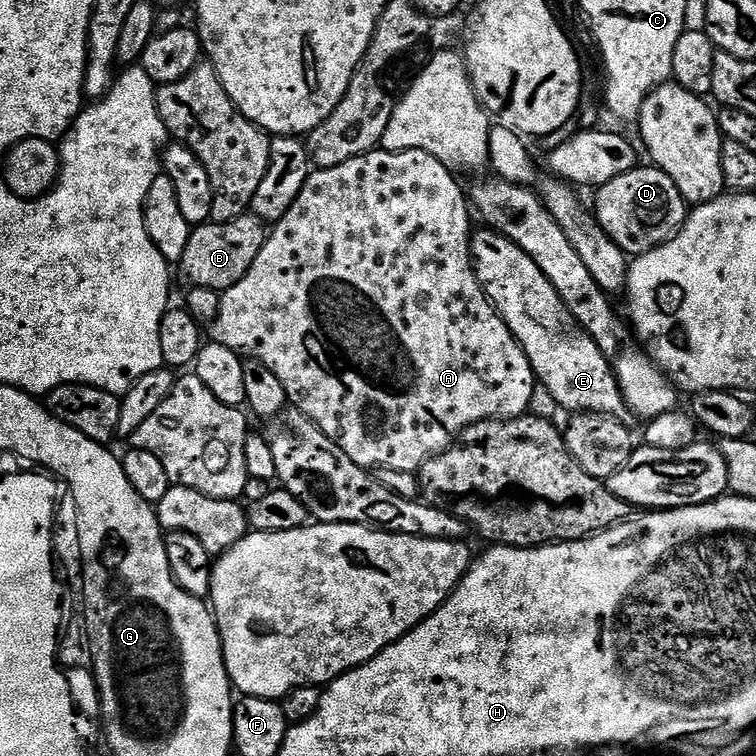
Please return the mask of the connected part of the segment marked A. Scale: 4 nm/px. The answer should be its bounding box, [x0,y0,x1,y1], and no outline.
[210,148,538,473]

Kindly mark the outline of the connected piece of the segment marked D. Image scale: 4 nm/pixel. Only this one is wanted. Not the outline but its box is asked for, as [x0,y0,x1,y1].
[594,166,690,258]

